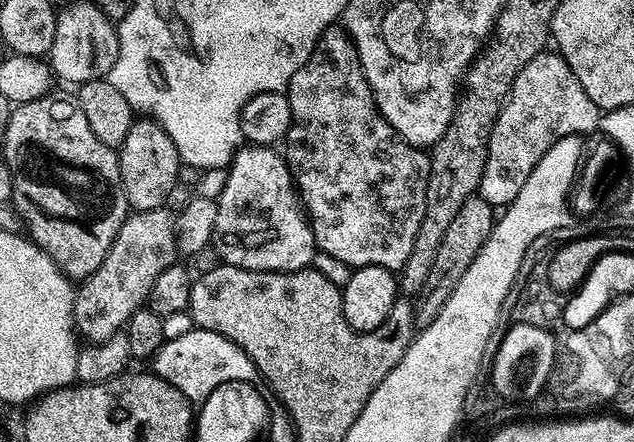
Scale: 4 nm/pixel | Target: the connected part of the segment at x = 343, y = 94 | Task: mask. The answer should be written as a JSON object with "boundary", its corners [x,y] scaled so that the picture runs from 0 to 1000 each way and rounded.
{"boundary":[[[525,54],[517,61],[517,68],[505,84],[505,95],[489,127],[489,136],[483,136],[483,145],[476,145],[476,154],[470,154],[470,163],[464,163],[464,172],[454,183],[451,210],[457,226],[461,287],[454,292],[454,310],[451,328],[446,333],[450,339],[445,339],[445,355],[454,371],[454,387],[461,391],[461,410],[467,416],[486,498],[492,507],[500,568],[519,572],[521,579],[527,579],[528,586],[554,606],[601,602],[610,611],[629,615],[653,561],[653,534],[659,534],[659,516],[666,507],[672,480],[672,425],[678,398],[677,351],[667,337],[645,330],[625,301],[625,292],[599,260],[599,249],[593,240],[593,222],[587,215],[587,201],[574,170],[574,156],[562,115],[562,97],[557,95],[554,77],[543,66],[541,57]]]}

